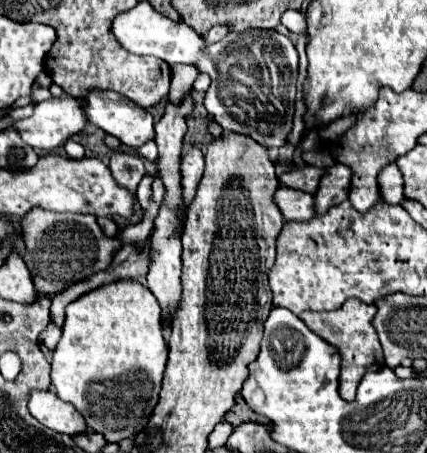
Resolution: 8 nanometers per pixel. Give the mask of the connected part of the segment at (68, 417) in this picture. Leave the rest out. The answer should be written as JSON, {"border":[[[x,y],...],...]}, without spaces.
{"border":[[[34,391],[34,395],[30,395],[28,409],[42,425],[70,437],[88,431],[82,415],[52,391]]]}

